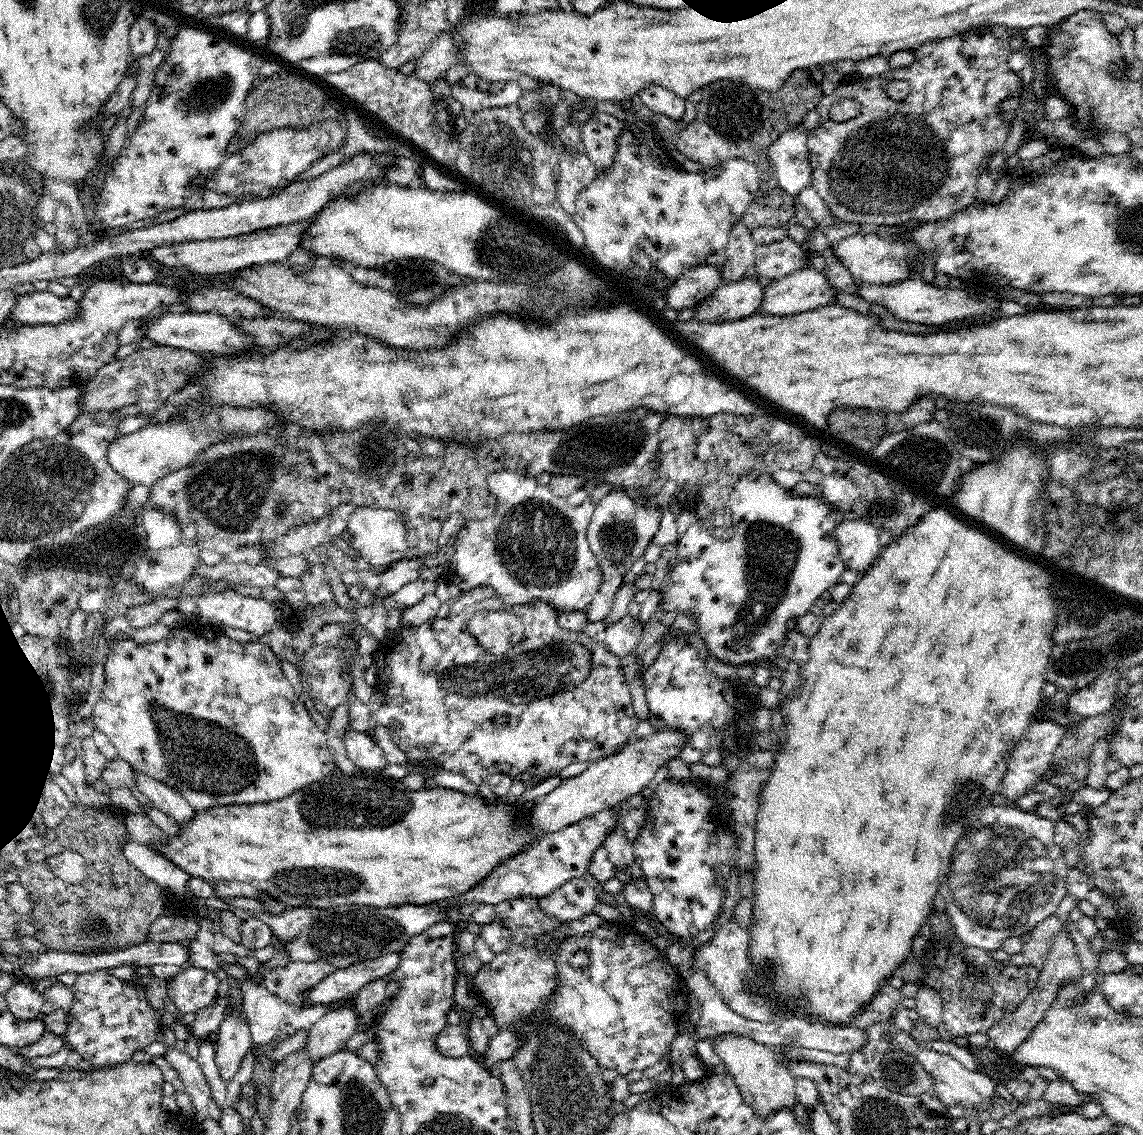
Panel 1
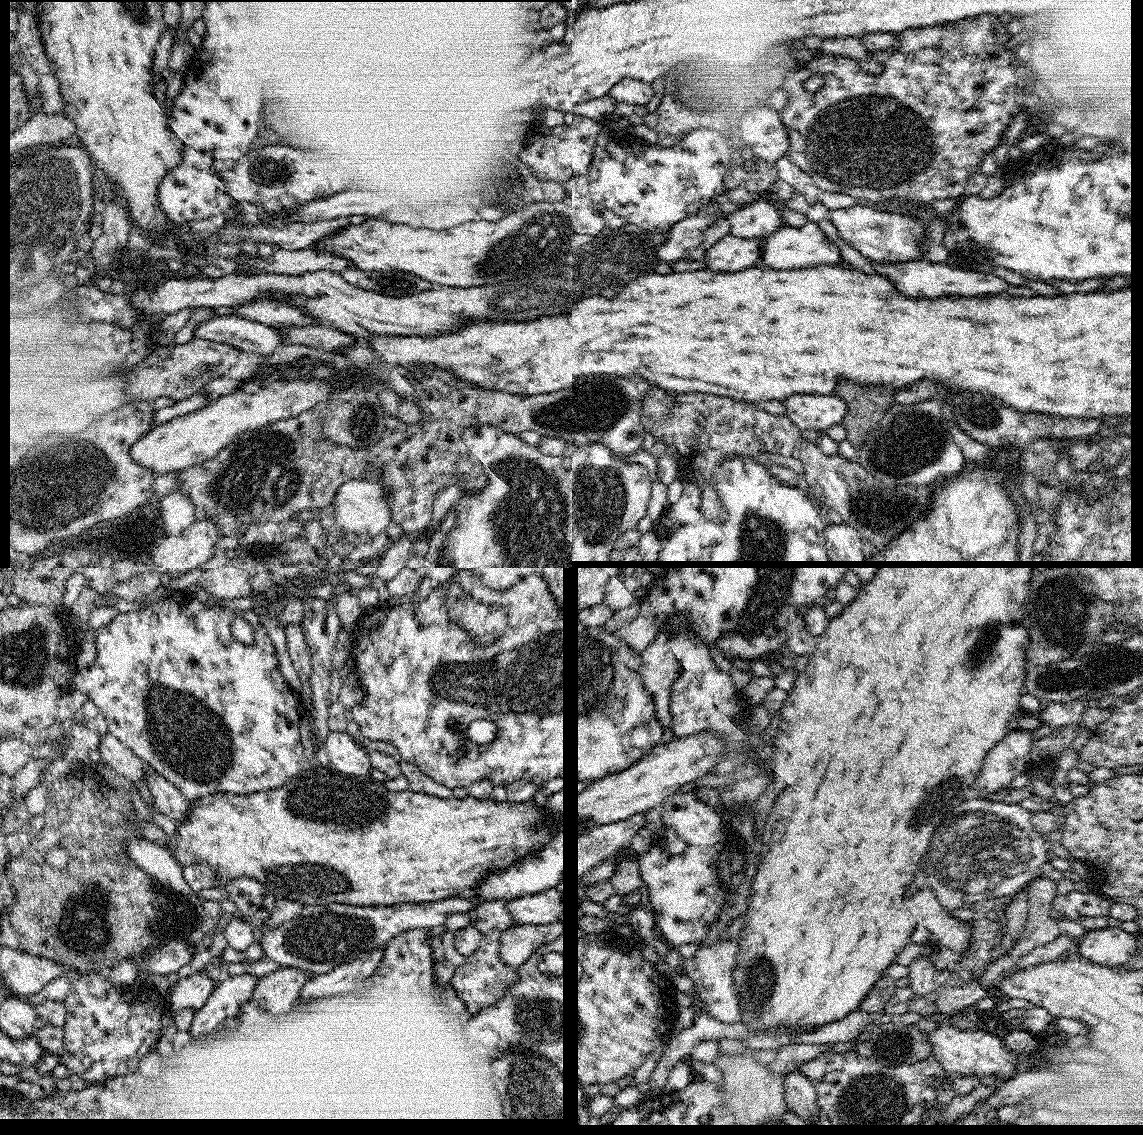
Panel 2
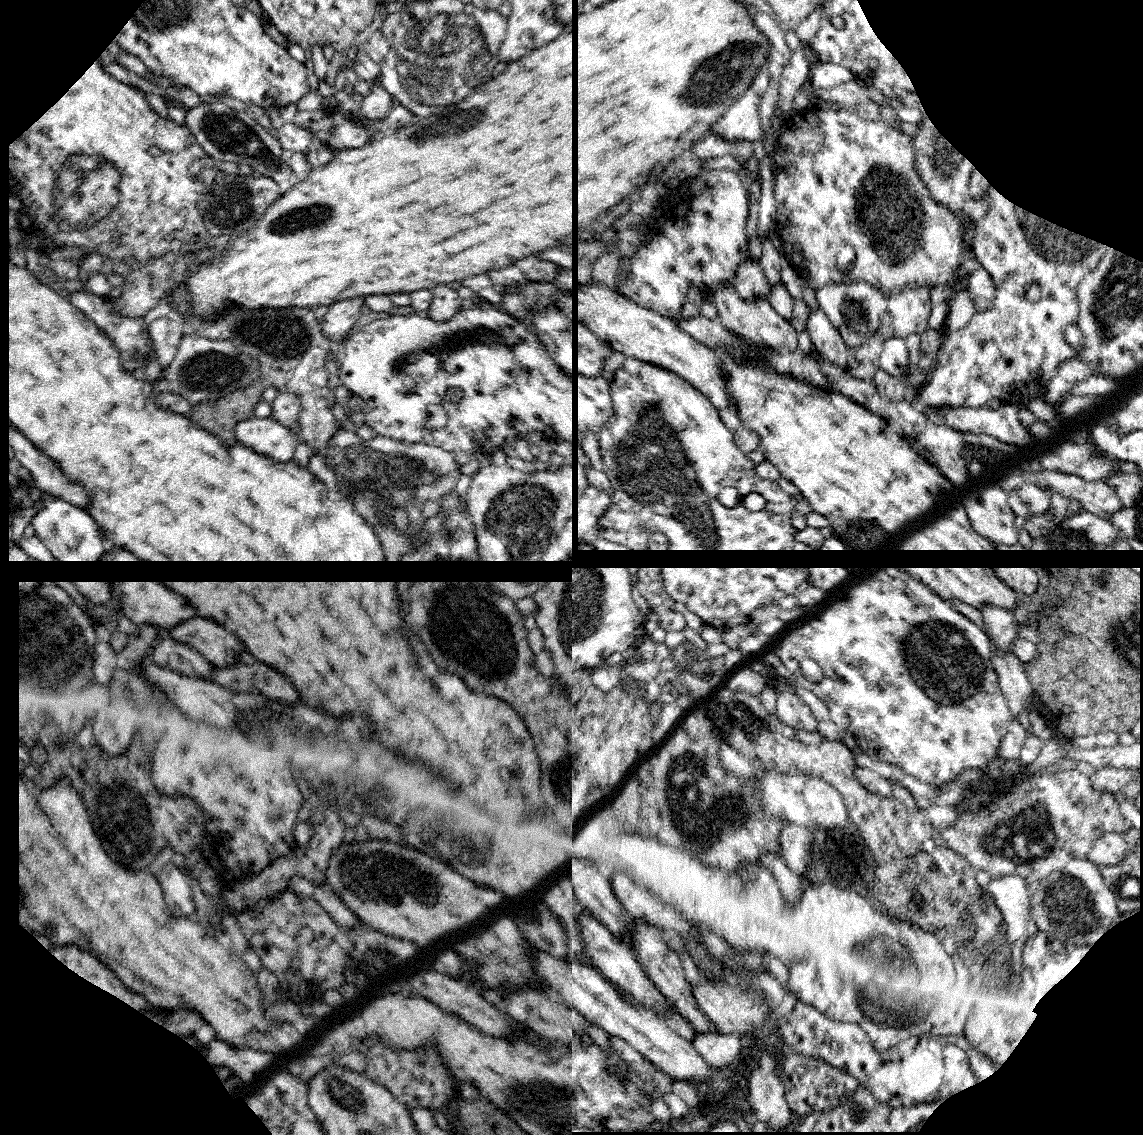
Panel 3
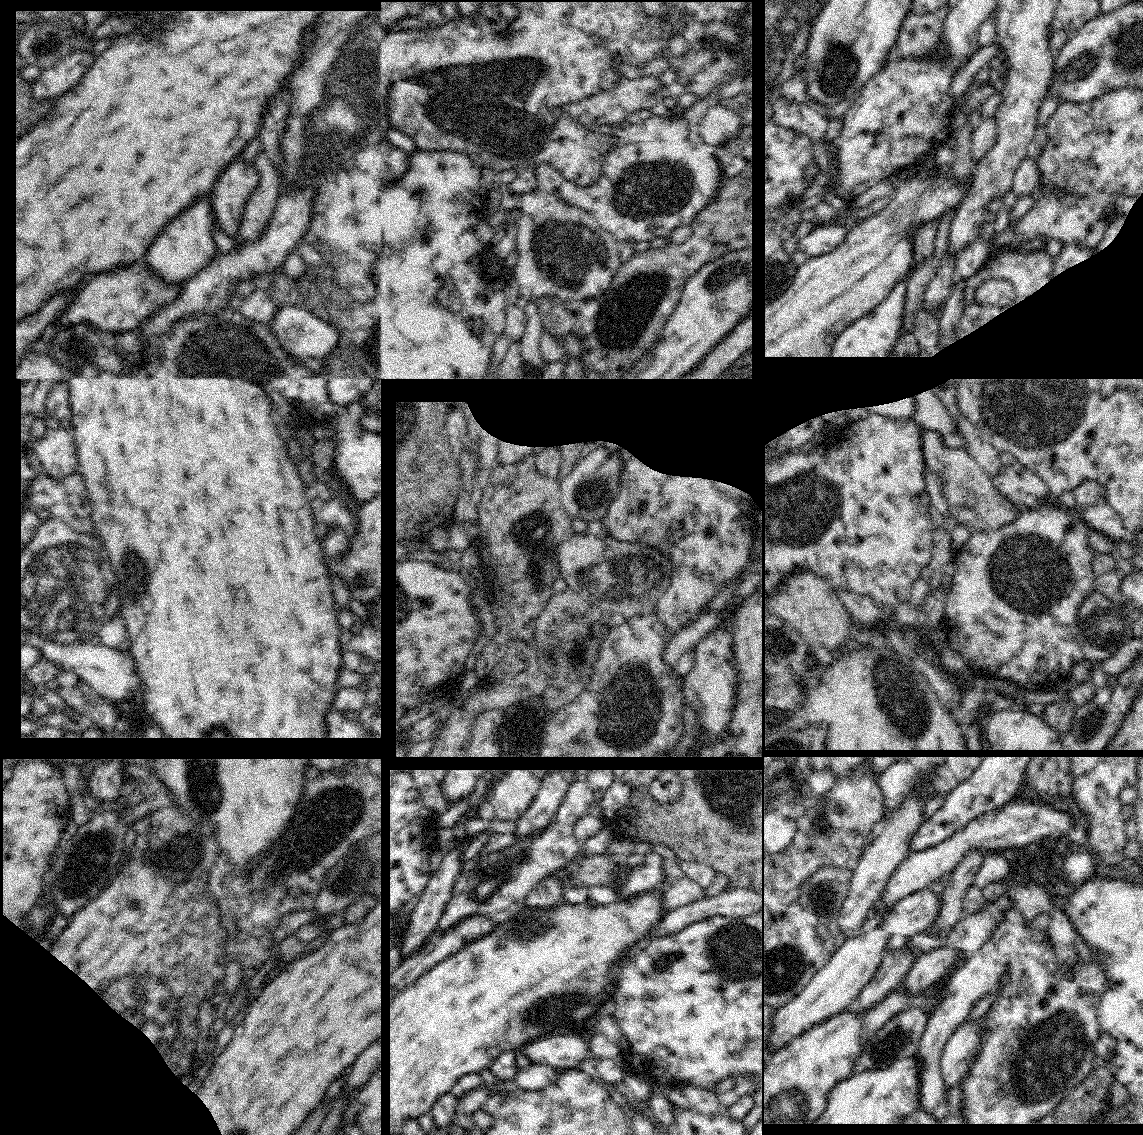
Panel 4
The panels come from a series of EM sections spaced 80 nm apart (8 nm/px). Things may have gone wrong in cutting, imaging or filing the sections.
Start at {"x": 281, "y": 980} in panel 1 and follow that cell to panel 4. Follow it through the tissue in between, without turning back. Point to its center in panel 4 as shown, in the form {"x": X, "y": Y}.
{"x": 513, "y": 791}

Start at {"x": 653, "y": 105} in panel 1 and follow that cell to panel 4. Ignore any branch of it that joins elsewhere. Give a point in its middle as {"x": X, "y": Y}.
{"x": 824, "y": 240}

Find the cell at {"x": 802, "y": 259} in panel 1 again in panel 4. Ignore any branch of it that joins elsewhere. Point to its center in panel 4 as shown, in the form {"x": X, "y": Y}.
{"x": 256, "y": 211}

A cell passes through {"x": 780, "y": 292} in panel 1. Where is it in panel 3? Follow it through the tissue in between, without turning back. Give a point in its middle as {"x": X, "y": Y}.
{"x": 144, "y": 600}

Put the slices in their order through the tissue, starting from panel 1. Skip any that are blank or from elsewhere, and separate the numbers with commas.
1, 2, 3, 4

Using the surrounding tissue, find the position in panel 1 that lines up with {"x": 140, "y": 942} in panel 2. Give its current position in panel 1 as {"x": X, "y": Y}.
{"x": 152, "y": 939}

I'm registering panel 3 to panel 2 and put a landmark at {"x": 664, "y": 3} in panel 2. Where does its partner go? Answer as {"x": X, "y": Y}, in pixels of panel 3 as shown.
{"x": 94, "y": 942}

